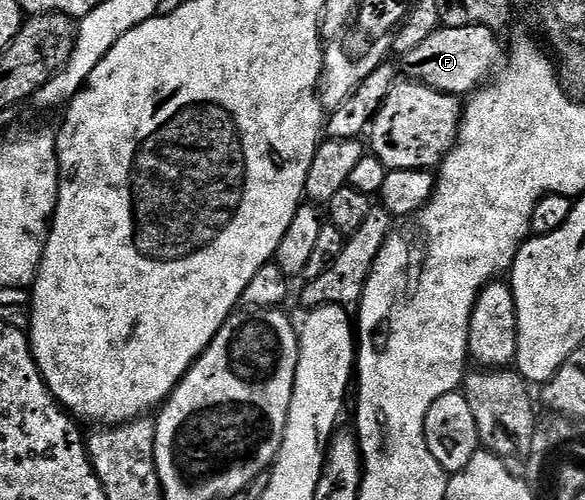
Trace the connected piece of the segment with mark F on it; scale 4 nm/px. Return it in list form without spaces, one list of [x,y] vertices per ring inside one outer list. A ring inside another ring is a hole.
[[[441,25],[418,49],[410,49],[410,53],[402,56],[402,71],[409,80],[419,81],[439,91],[445,91],[447,95],[467,97],[473,91],[485,86],[493,78],[494,72],[501,66],[500,43],[496,40],[497,32],[490,27],[445,27]]]

